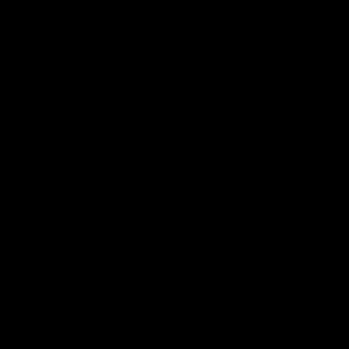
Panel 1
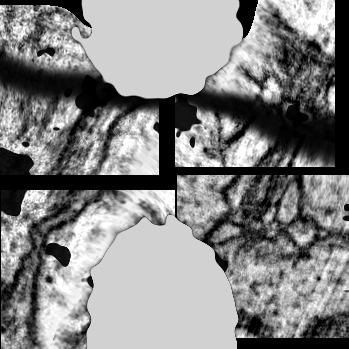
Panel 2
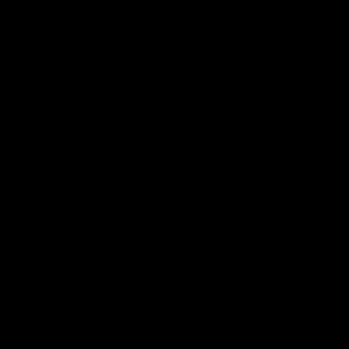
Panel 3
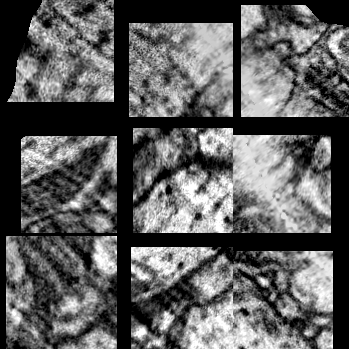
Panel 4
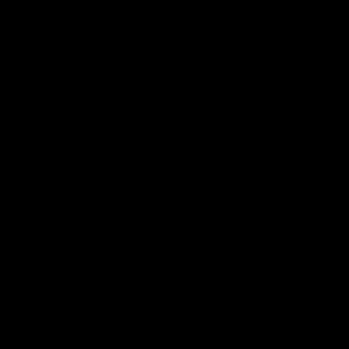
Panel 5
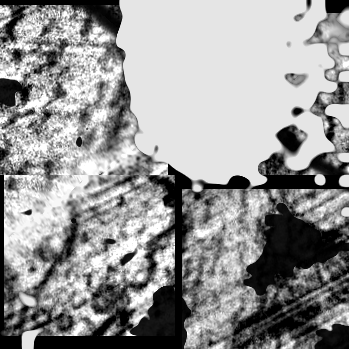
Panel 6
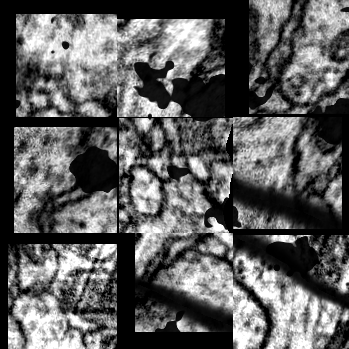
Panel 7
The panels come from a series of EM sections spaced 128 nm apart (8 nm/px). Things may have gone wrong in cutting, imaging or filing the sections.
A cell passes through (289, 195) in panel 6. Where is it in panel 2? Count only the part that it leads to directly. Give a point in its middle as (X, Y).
(342, 179)

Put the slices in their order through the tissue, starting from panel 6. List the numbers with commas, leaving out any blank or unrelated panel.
6, 7, 2, 4

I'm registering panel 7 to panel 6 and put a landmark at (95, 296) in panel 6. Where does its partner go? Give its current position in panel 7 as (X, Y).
(328, 57)

